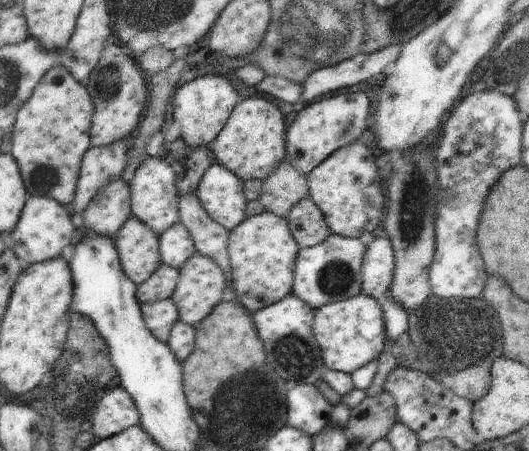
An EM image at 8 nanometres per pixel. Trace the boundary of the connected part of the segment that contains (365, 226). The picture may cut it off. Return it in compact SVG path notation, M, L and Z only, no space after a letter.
M353 142L334 151L321 165L307 175L308 195L324 213L327 227L333 234L367 239L383 222L385 195L377 170L378 153Z

